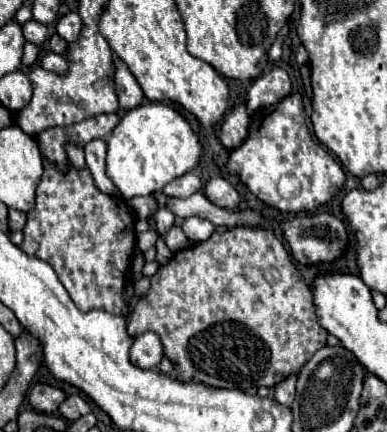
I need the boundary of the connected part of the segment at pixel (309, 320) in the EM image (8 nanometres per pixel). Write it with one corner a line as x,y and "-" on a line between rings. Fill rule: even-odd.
235,226
223,234
215,232
209,240
201,242
199,246
175,252
175,256
165,266
161,266
157,274
151,278
151,286
147,294
135,302
131,316
129,316
127,330
131,336
137,336
137,330
157,332
165,346
165,356
177,368
177,376
197,376
197,380
205,380
205,384
217,384
217,388
241,388
241,390
251,390
251,388
261,388
261,386
273,388
277,380
283,380
285,376
289,376
289,372
299,372
305,360
309,360
321,346
325,346
325,340
329,334
317,322
315,308
313,308
313,294
309,286
305,284
301,272
291,262
285,246
281,244
281,240
277,240
277,236
271,230
261,228
261,226

